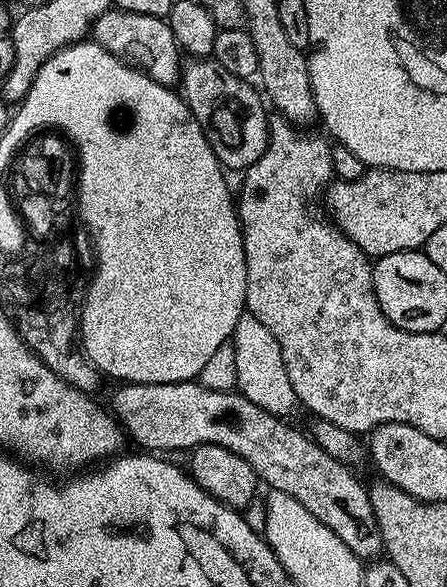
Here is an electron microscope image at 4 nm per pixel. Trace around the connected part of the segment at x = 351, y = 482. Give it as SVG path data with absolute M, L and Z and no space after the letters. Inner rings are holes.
M196 380L168 384L131 382L117 388L108 406L125 437L138 445L135 447L146 452L189 452L195 446L220 444L220 448L228 448L228 452L236 452L236 456L248 460L263 487L286 492L304 504L321 524L344 540L356 557L374 560L383 553L369 489L365 485L362 487L351 467L328 456L309 433L301 434L286 423L289 421L272 412L264 412L264 408L256 408L252 400L234 390L216 392L204 388Z

